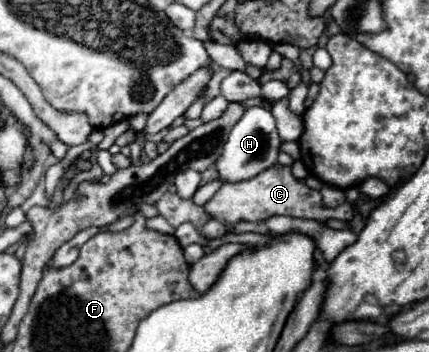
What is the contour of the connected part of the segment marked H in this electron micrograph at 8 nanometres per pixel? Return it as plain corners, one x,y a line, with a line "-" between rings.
263,105
245,109
245,115
231,129
229,139
225,143
225,149
223,149
223,153
217,161
219,179
235,183
235,181
245,181
245,179
251,179
251,177
259,175
261,171
265,171
265,169
269,169
271,165
277,163
279,147
281,147
281,139
277,135
273,113
269,109
265,109

